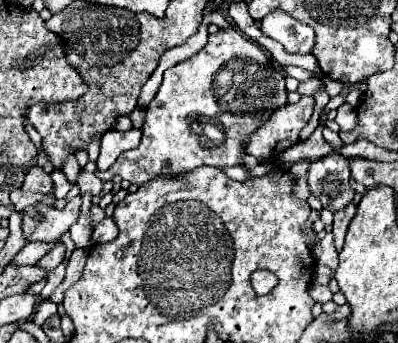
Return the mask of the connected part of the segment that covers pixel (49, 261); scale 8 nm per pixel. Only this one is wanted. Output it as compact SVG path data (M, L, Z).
M58 242L50 252L46 252L46 256L38 262L42 268L48 268L48 270L54 270L62 260L64 260L64 254L66 254L66 246L62 242Z

